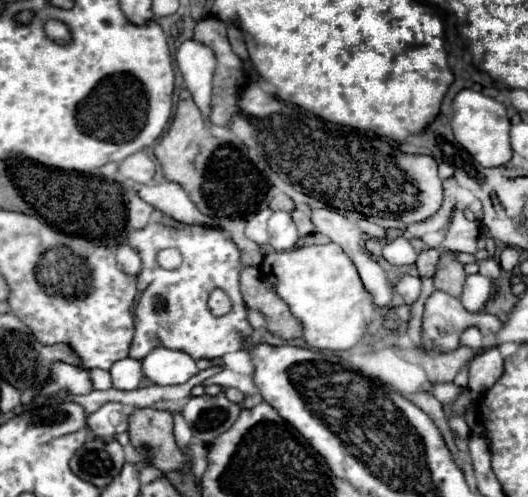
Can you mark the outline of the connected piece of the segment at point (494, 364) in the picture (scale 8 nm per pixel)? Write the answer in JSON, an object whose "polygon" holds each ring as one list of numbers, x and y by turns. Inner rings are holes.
{"polygon":[[498,348,484,350,482,354,470,360,470,394,474,400,480,396,502,376,504,372,504,358,500,356]]}

